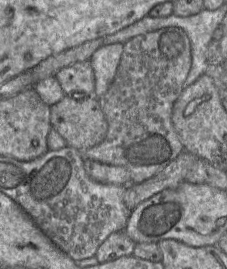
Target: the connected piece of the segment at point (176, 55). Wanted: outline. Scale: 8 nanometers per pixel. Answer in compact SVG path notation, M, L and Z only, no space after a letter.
M166 27L133 37L123 47L114 81L108 91L98 98L108 123L107 135L100 144L81 151L81 155L83 159L126 168L131 182L135 184L162 171L185 150L172 123L172 110L191 68L191 46L184 30Z

